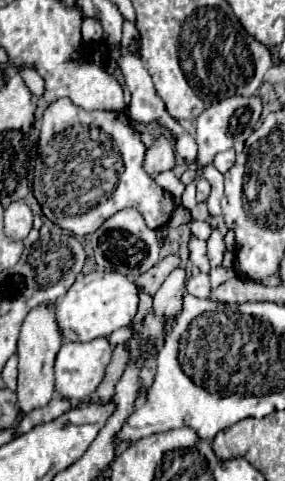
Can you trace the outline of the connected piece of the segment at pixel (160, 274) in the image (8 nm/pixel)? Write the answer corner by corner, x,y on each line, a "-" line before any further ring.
168,254
154,268
150,268
146,274
140,274
136,284
140,288
144,288
148,294
154,294
162,286
162,282
166,280
166,276
178,266
180,266
180,256
178,254

